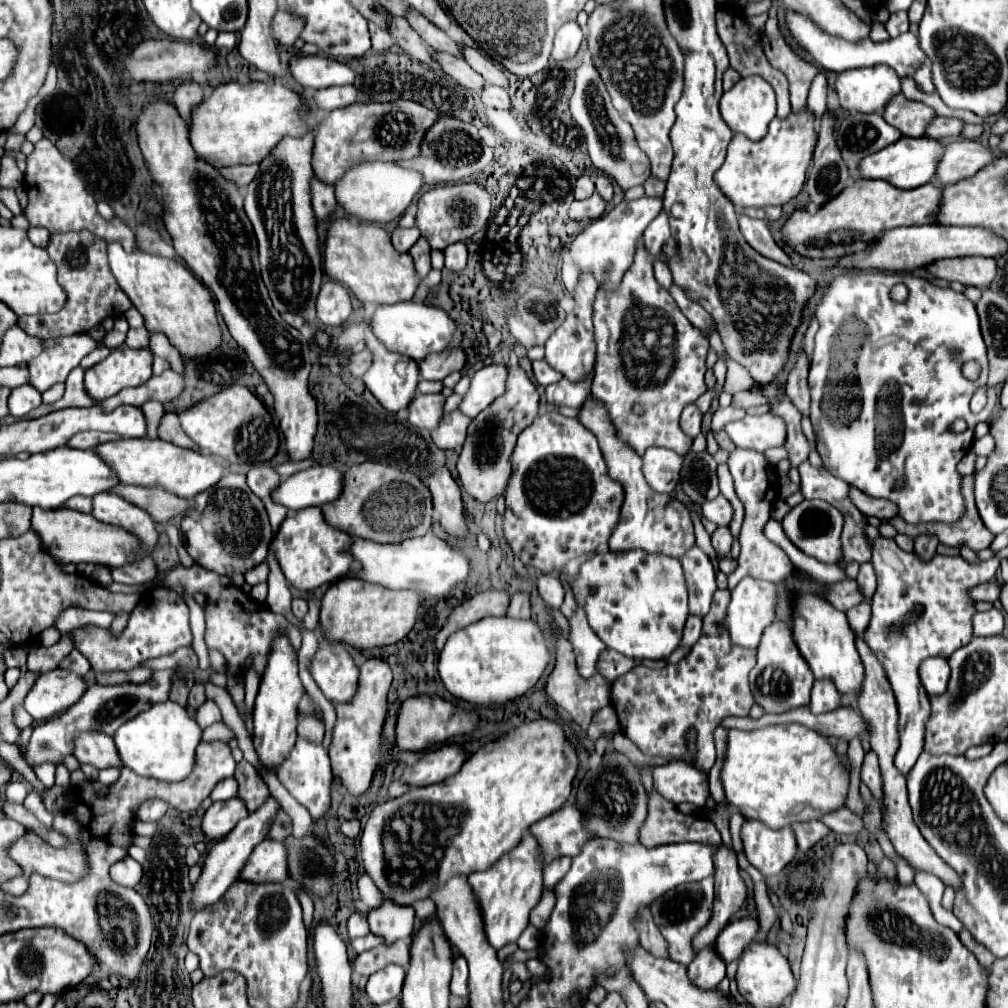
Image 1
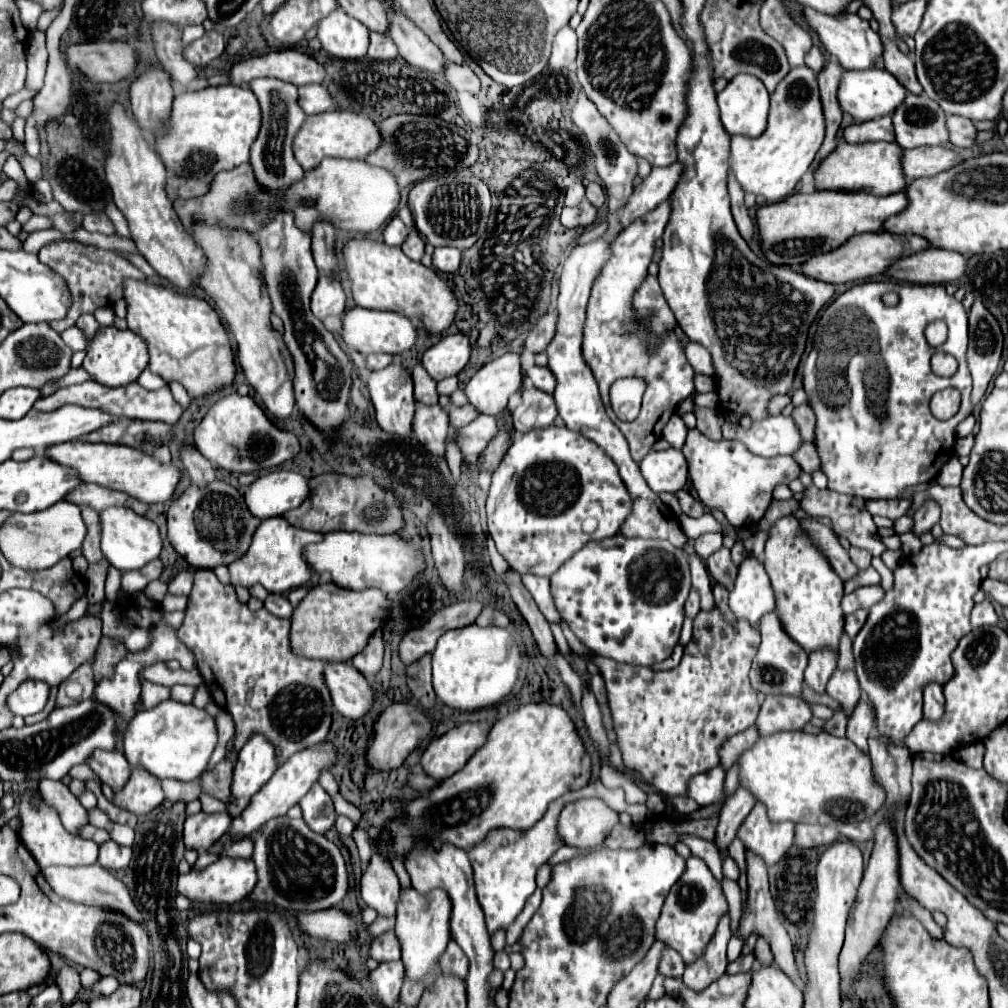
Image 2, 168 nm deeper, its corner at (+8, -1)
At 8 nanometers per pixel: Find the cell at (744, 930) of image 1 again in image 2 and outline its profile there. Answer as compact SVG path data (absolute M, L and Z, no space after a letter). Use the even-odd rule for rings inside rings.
M745 850L745 862L747 862L747 882L749 882L749 902L747 902L747 910L741 918L741 926L739 926L739 934L743 938L747 938L751 932L759 932L771 946L773 958L779 964L779 968L795 982L801 986L801 976L797 972L797 964L795 964L795 956L793 956L793 946L791 940L785 932L785 928L779 922L779 916L775 912L775 904L773 898L769 894L769 882L767 882L767 866L761 858L757 858L757 854L751 854L751 850Z

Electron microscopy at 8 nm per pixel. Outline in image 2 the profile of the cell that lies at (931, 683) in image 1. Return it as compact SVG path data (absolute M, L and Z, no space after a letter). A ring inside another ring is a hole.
M927 684L923 696L925 696L923 698L923 718L935 722L937 718L943 716L943 706L945 706L943 690L939 684Z

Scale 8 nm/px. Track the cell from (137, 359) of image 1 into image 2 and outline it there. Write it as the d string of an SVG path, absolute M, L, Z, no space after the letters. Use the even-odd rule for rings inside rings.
M101 326L97 330L87 346L87 358L83 360L83 368L93 376L93 380L111 388L135 382L147 364L147 342L143 342L143 338L139 338L135 332L119 330L115 326Z

